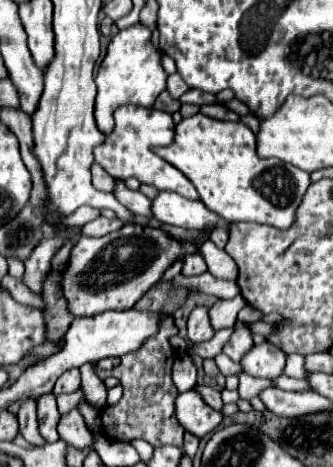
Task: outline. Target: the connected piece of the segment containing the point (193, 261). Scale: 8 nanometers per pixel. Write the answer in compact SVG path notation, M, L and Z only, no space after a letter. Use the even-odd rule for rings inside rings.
M187 254L187 258L183 258L183 274L195 276L203 272L207 272L207 264L201 254Z

